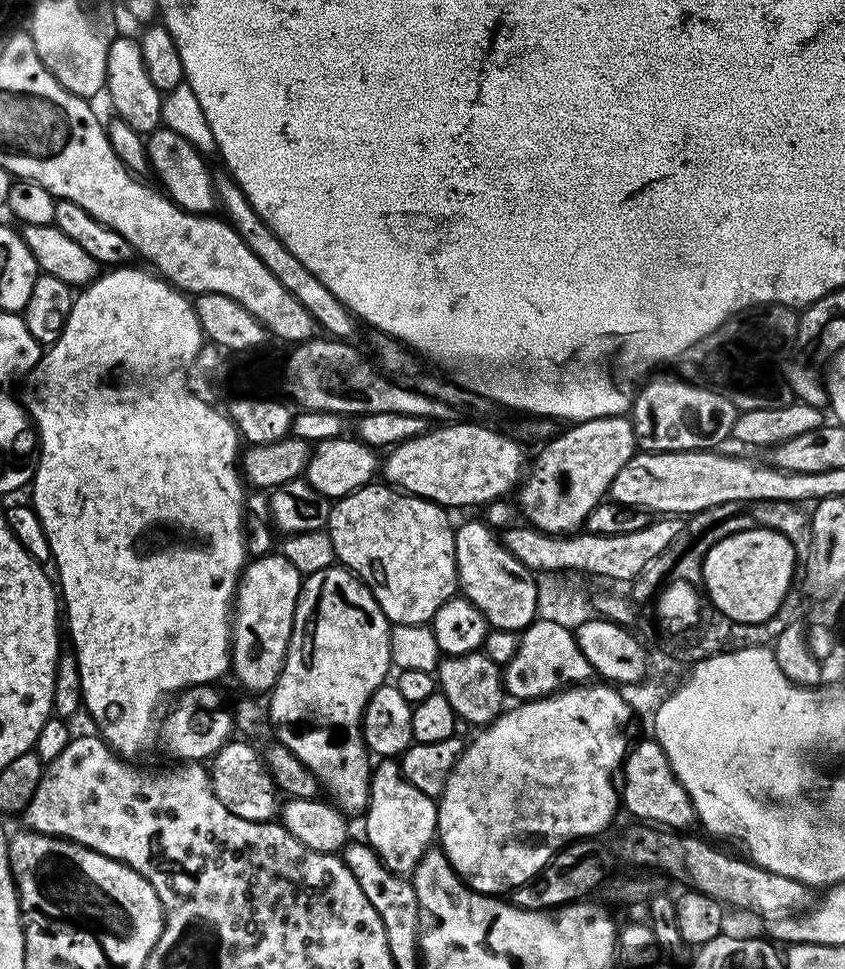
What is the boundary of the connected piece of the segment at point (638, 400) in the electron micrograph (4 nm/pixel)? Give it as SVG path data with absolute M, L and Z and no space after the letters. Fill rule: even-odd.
M652 378L637 391L630 409L636 447L641 452L698 452L712 450L732 435L738 415L737 405L728 396L707 388L704 384L691 384L688 380Z

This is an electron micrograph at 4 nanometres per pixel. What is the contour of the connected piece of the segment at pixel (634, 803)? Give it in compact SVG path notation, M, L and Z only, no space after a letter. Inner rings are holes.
M655 738L644 740L627 753L622 769L622 808L640 822L651 822L665 830L688 830L696 820L692 800L674 774L662 746Z

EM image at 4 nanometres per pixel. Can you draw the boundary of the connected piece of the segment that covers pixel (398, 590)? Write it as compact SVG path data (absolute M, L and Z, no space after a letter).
M373 482L333 503L326 533L333 544L335 559L372 591L388 621L393 625L427 625L438 606L458 592L456 534L448 516L449 513L433 500L409 496L384 482Z

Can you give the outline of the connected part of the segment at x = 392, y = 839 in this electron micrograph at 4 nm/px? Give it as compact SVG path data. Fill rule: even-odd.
M384 758L379 763L372 773L372 790L368 794L368 806L362 816L363 839L395 876L408 878L437 839L438 804L433 797L422 794L418 786L409 782L399 759Z

